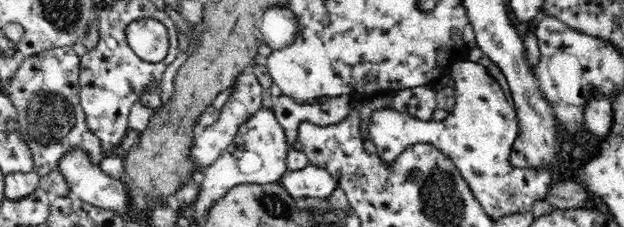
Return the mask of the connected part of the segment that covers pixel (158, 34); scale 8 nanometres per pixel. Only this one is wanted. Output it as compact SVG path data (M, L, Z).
M153 17L133 21L126 29L129 47L142 61L160 63L170 49L166 26Z

